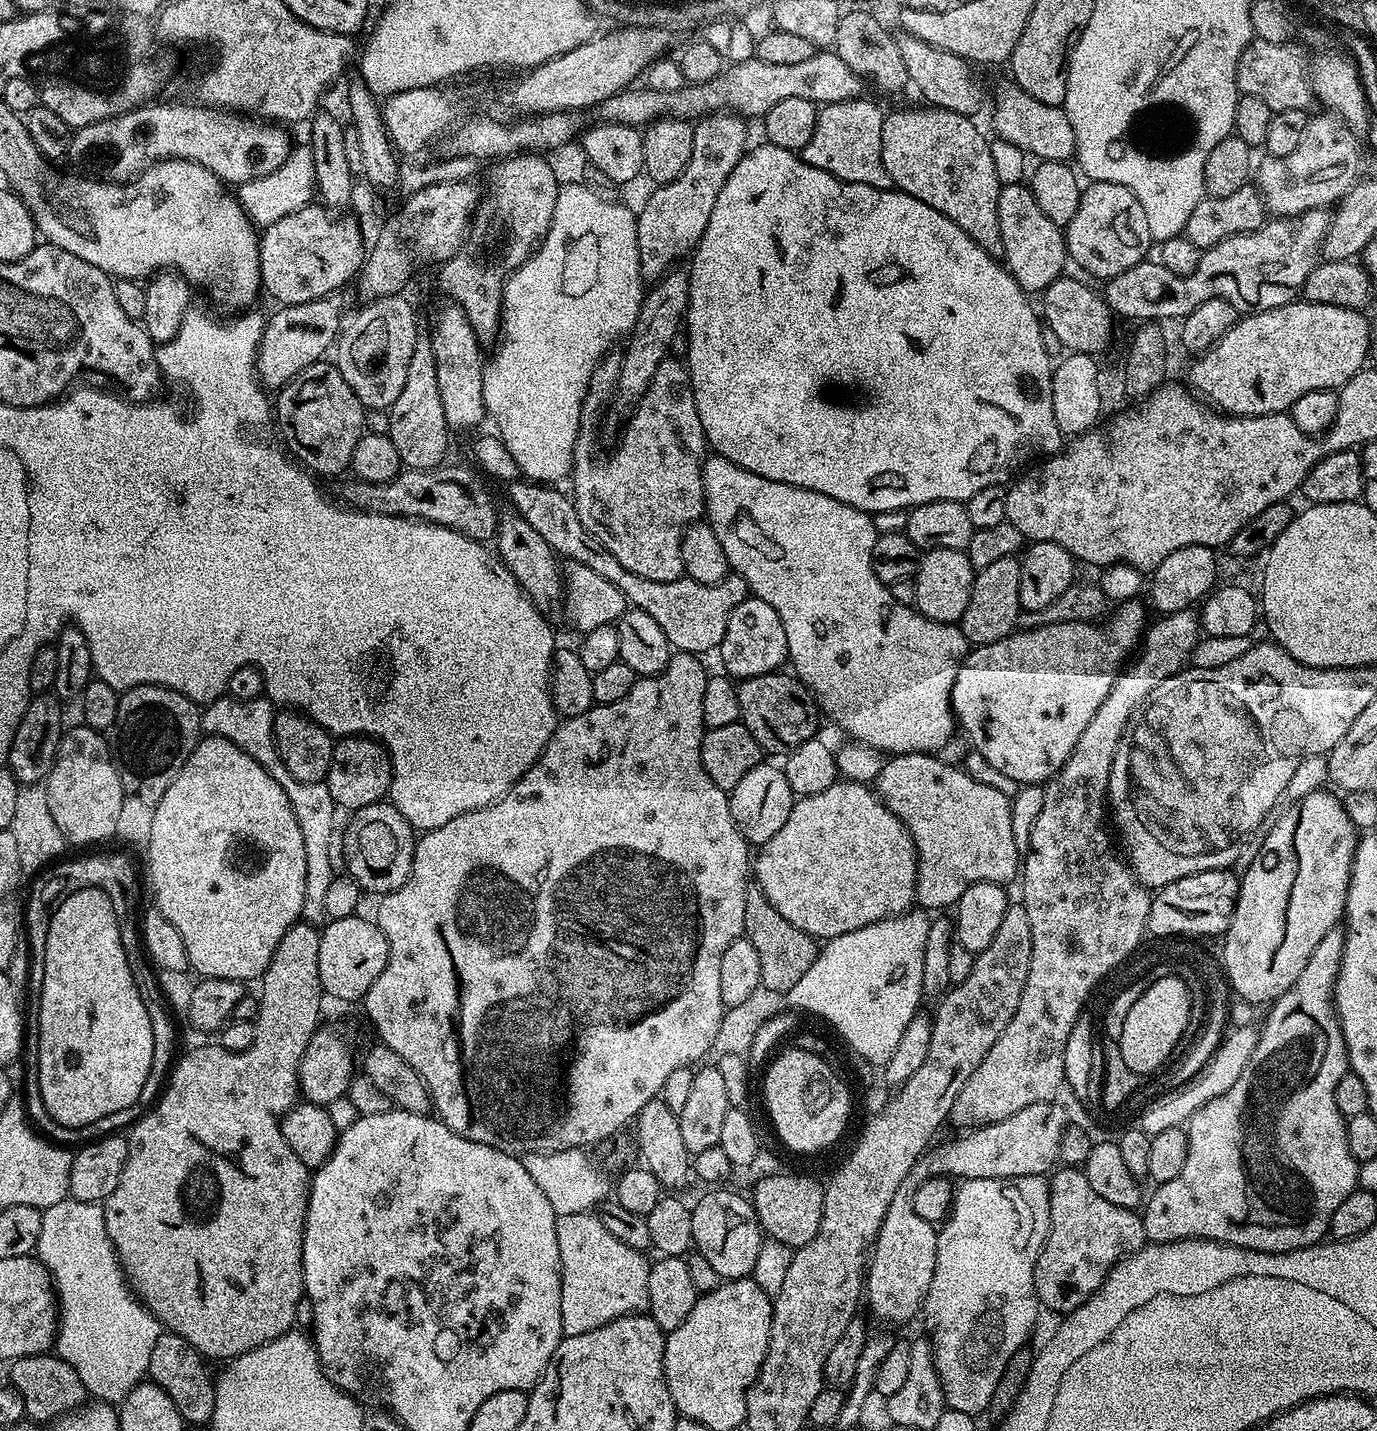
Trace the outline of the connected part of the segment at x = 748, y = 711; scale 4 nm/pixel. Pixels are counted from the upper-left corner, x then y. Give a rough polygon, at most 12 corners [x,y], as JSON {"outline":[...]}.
{"outline":[[777,670],[736,684],[740,720],[765,753],[813,739],[822,709]]}

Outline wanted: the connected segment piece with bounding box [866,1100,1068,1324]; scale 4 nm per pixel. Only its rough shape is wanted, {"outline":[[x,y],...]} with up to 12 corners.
{"outline":[[1054,1100],[931,1147],[902,1178],[866,1268],[878,1319],[918,1316],[938,1228],[914,1195],[936,1176],[1038,1176],[1059,1161]]}

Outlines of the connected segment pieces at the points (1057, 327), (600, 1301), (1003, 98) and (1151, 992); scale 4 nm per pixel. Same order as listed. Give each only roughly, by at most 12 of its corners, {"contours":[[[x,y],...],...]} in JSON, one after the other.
{"contours":[[[1059,276],[1042,320],[1068,352],[1099,357],[1114,313],[1099,291]],[[557,1216],[564,1336],[647,1309],[652,1264]],[[1011,79],[996,88],[992,128],[1037,161],[1071,161],[1063,107],[1030,98]],[[1154,982],[1126,1014],[1120,1049],[1141,1078],[1179,1049],[1193,993]]]}

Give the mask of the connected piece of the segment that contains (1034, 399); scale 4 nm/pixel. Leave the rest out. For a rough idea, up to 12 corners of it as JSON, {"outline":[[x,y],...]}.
{"outline":[[761,142],[691,253],[707,447],[875,514],[1056,455],[1029,293]]}

